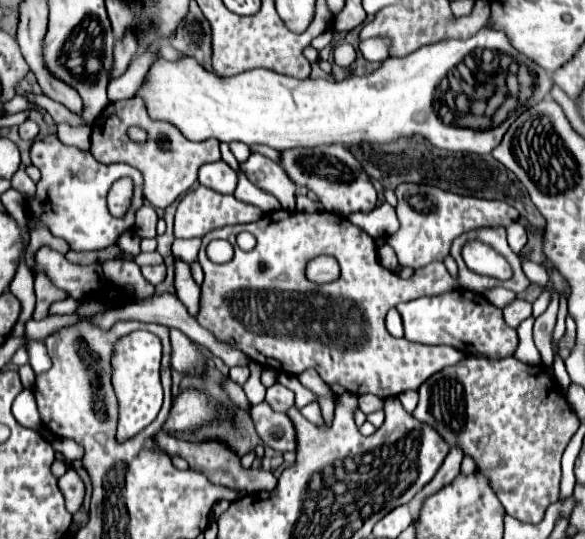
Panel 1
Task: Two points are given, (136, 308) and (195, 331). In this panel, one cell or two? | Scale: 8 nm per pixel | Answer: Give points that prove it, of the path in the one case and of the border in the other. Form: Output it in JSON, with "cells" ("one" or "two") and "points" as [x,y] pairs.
{"cells":"one","points":[[166,312]]}

